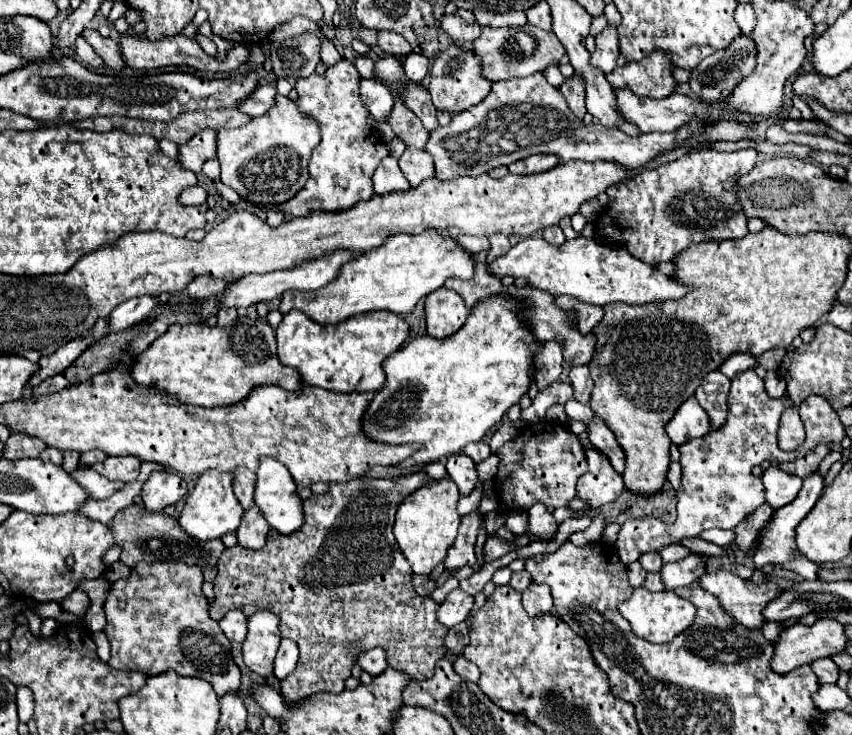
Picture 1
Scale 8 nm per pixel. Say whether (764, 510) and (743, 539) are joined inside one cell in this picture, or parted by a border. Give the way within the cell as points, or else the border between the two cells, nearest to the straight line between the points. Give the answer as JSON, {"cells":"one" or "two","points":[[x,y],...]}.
{"cells":"one","points":[[754,524]]}

